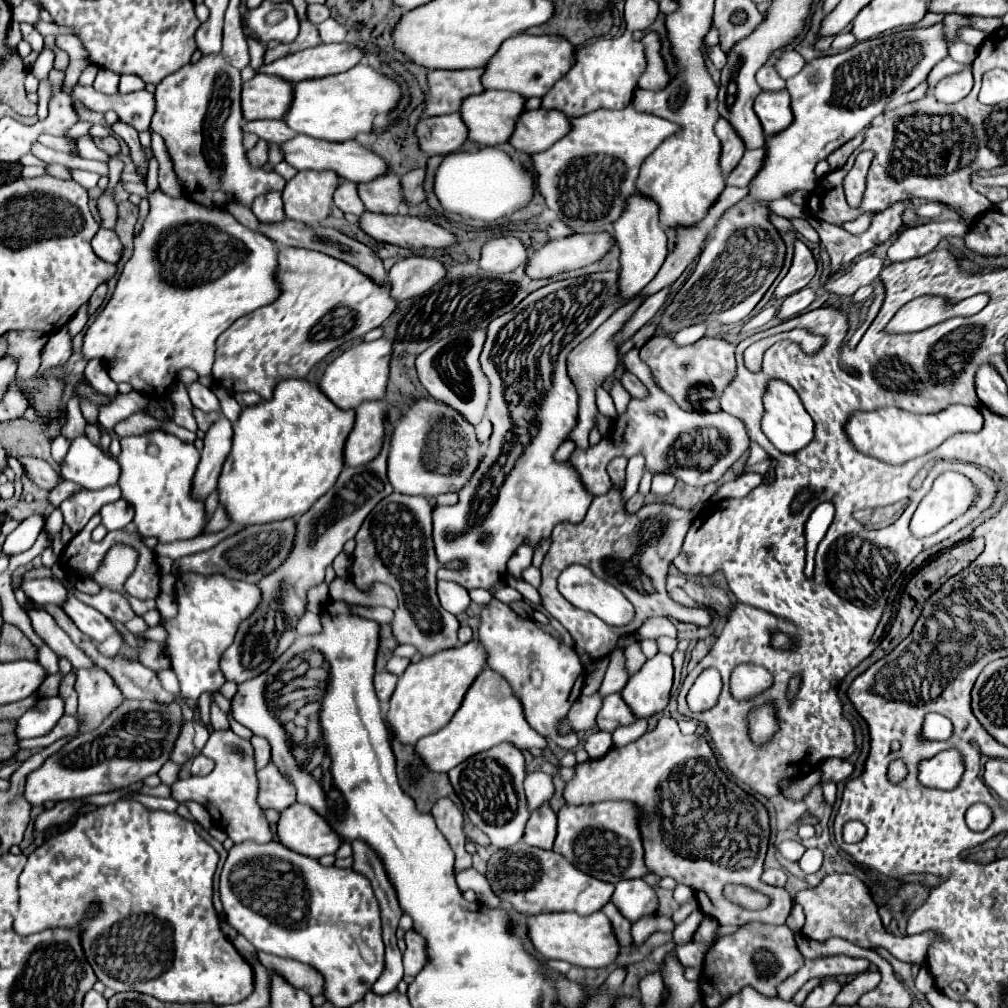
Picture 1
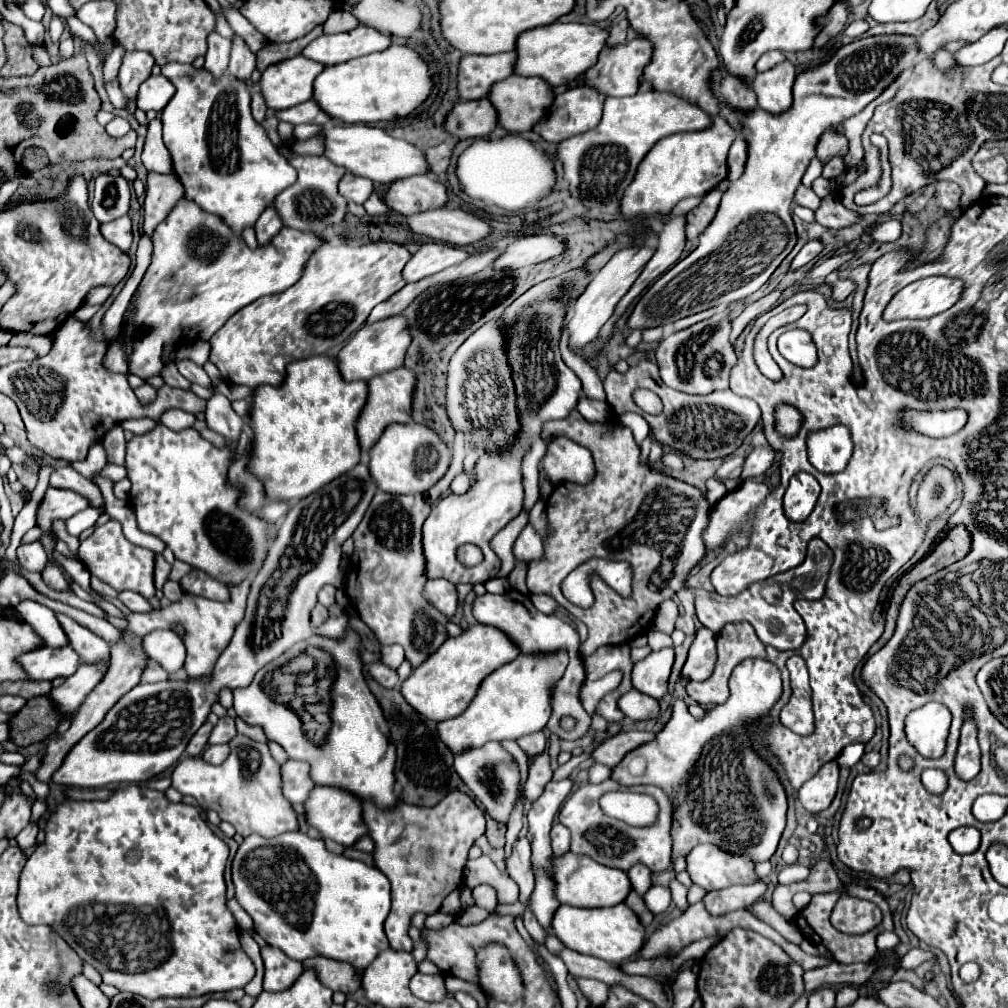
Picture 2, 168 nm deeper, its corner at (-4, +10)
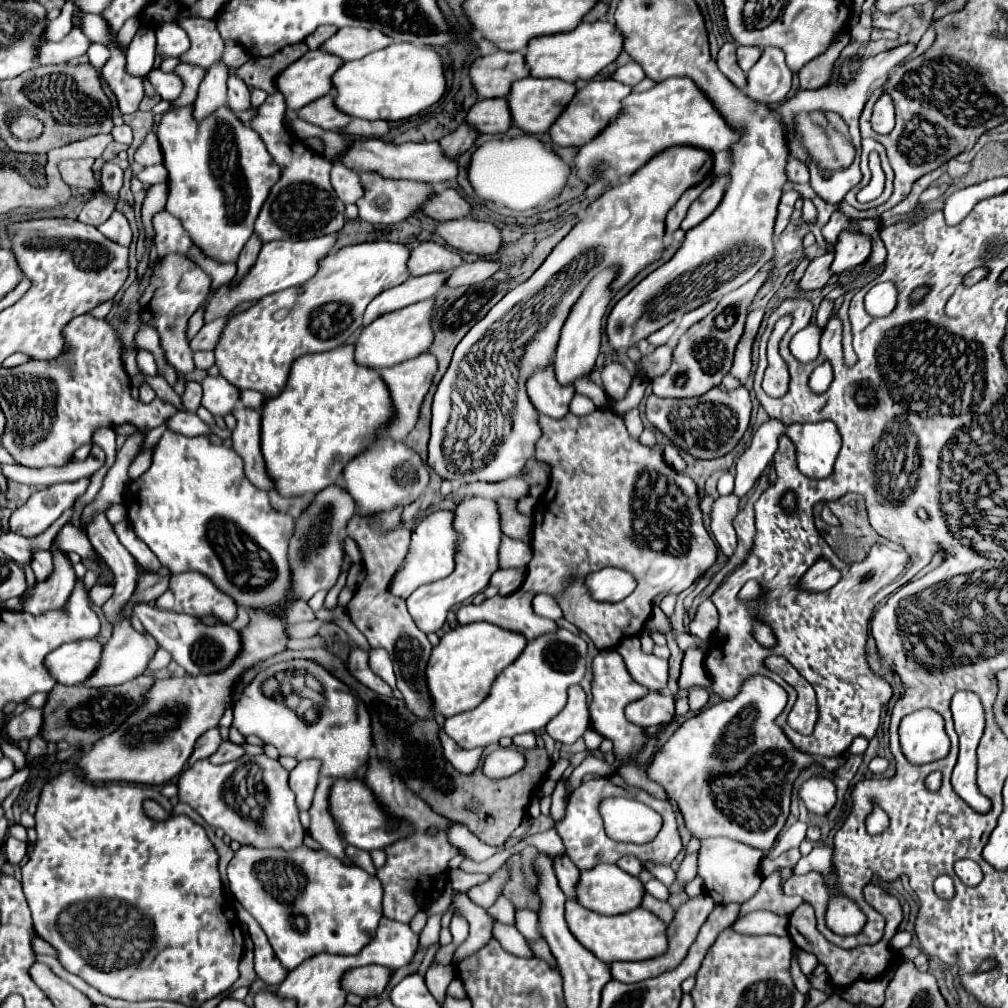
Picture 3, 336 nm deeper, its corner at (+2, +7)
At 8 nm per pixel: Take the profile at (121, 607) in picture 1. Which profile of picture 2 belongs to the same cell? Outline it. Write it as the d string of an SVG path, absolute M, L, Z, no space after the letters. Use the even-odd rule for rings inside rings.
M125 590L125 592L119 592L117 596L131 612L147 612L151 610L151 604L137 592L131 592L131 590Z

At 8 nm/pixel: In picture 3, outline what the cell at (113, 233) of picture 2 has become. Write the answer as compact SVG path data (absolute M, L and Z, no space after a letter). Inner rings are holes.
M113 211L113 215L111 215L103 225L99 225L97 229L99 229L105 237L109 237L111 241L115 241L115 243L119 243L119 245L125 245L125 247L131 243L131 237L133 237L127 217L125 217L123 213L119 213L119 211Z

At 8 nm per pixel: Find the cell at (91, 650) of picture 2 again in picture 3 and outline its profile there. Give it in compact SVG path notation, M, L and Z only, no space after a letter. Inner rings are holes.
M55 543L49 549L55 559L55 569L47 581L37 581L23 597L23 611L39 615L51 609L63 609L67 599L75 587L75 571L65 551L61 551Z

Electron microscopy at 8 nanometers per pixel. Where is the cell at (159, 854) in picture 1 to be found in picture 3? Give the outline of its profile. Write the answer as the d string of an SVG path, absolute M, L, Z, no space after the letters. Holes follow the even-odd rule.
M65 771L57 777L49 779L43 785L39 803L37 803L37 845L27 861L27 865L21 869L23 873L23 893L27 897L31 915L33 915L33 927L35 933L47 941L53 949L57 949L57 959L63 965L65 971L79 975L85 983L95 987L107 997L113 999L125 999L125 1001L147 1001L147 999L183 999L177 1003L205 1003L219 995L221 991L227 991L239 977L237 965L241 961L241 955L245 951L243 945L243 931L241 923L235 915L233 905L225 901L223 889L221 889L221 877L219 877L219 855L209 841L205 829L197 823L193 823L187 815L173 815L167 821L153 821L143 811L143 801L153 799L159 805L163 805L167 811L171 811L171 803L167 797L163 797L157 789L135 785L135 783L91 783L85 777L81 777L77 771Z

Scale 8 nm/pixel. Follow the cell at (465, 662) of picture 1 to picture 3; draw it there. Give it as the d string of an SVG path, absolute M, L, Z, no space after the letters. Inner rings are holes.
M491 623L459 625L457 629L445 633L433 649L427 665L427 685L435 713L451 717L477 707L489 695L497 675L521 655L525 645L527 639L521 633L507 631Z

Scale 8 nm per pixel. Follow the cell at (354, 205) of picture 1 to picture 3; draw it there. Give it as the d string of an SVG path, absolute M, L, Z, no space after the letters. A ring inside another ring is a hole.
M335 163L331 169L331 185L337 193L337 197L347 203L357 203L359 197L363 197L363 187L359 183L359 177L351 173L351 169L343 169L343 165Z

